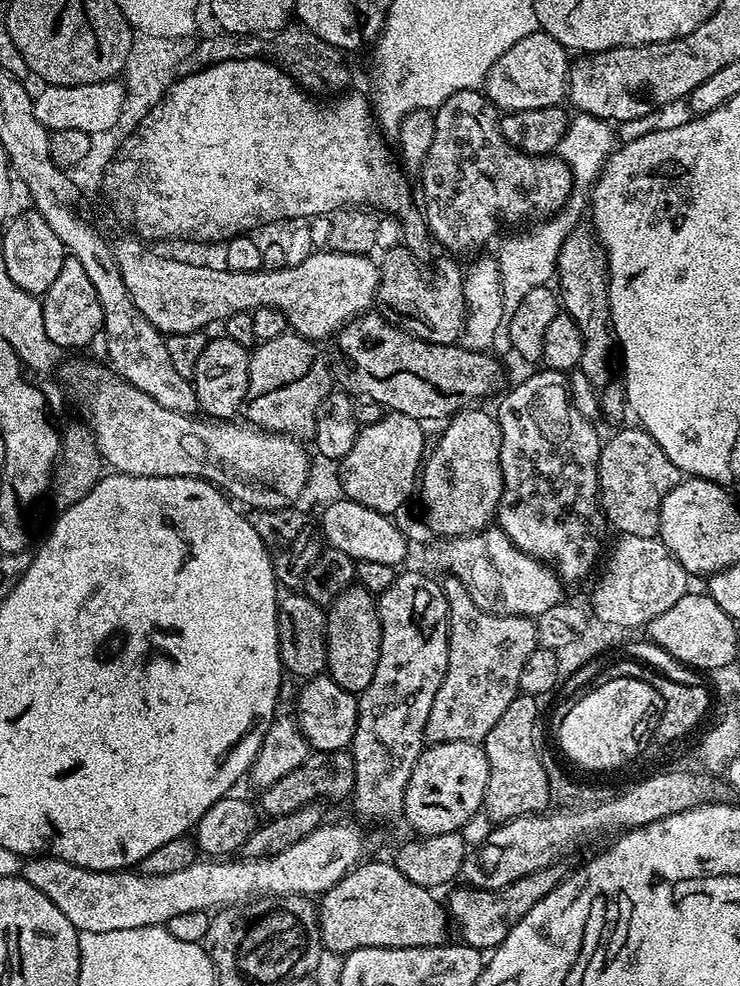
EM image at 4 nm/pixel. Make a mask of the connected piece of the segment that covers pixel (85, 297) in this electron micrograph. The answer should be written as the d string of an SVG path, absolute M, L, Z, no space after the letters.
M68 256L62 262L58 278L42 296L42 322L46 322L46 334L62 350L84 348L92 339L101 335L104 319L102 302L98 302L98 293L90 282L86 269L78 263L78 258Z

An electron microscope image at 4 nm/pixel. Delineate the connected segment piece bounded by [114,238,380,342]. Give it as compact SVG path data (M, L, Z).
M139 238L115 241L114 251L118 270L122 270L122 282L126 282L126 290L130 290L130 298L134 298L134 306L142 310L142 314L159 332L168 336L177 336L187 332L199 332L207 329L207 324L219 325L239 312L251 313L255 308L273 308L288 320L288 327L297 336L313 342L321 342L335 337L341 328L357 316L365 315L368 308L377 299L376 291L380 285L380 269L371 255L346 254L331 250L316 250L301 262L282 270L263 270L258 272L233 272L227 266L213 266L205 270L203 266L186 266L184 262L170 262L166 258L158 258L151 247Z

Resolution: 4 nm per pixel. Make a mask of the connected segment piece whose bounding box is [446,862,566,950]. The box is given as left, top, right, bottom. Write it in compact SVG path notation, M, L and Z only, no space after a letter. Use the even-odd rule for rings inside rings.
M557 862L542 870L534 870L534 874L526 874L526 878L518 878L518 882L510 882L510 886L500 888L497 892L467 886L453 887L447 893L449 896L446 899L446 911L455 931L456 928L460 931L459 939L472 948L481 950L498 947L506 934L510 934L512 927L522 918L526 918L526 914L534 910L534 906L539 900L546 898L550 890L560 885L566 875L566 869L562 865L563 863Z

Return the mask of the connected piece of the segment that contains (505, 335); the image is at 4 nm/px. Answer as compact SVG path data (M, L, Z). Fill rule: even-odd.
M577 113L571 117L566 134L560 140L556 152L561 160L567 162L576 189L573 189L570 198L554 215L547 216L539 222L529 225L528 230L508 237L501 244L499 250L496 250L496 257L499 262L499 277L501 279L503 312L501 321L494 333L491 351L499 357L504 358L504 355L513 353L512 343L510 342L512 313L518 310L519 303L527 294L530 294L534 289L545 287L555 277L557 258L561 252L562 244L573 233L573 230L583 223L582 216L584 214L585 217L588 208L586 189L589 189L595 183L601 169L604 168L606 160L614 150L616 140L613 129L611 132L610 128L611 125L607 121L594 118L592 115Z

